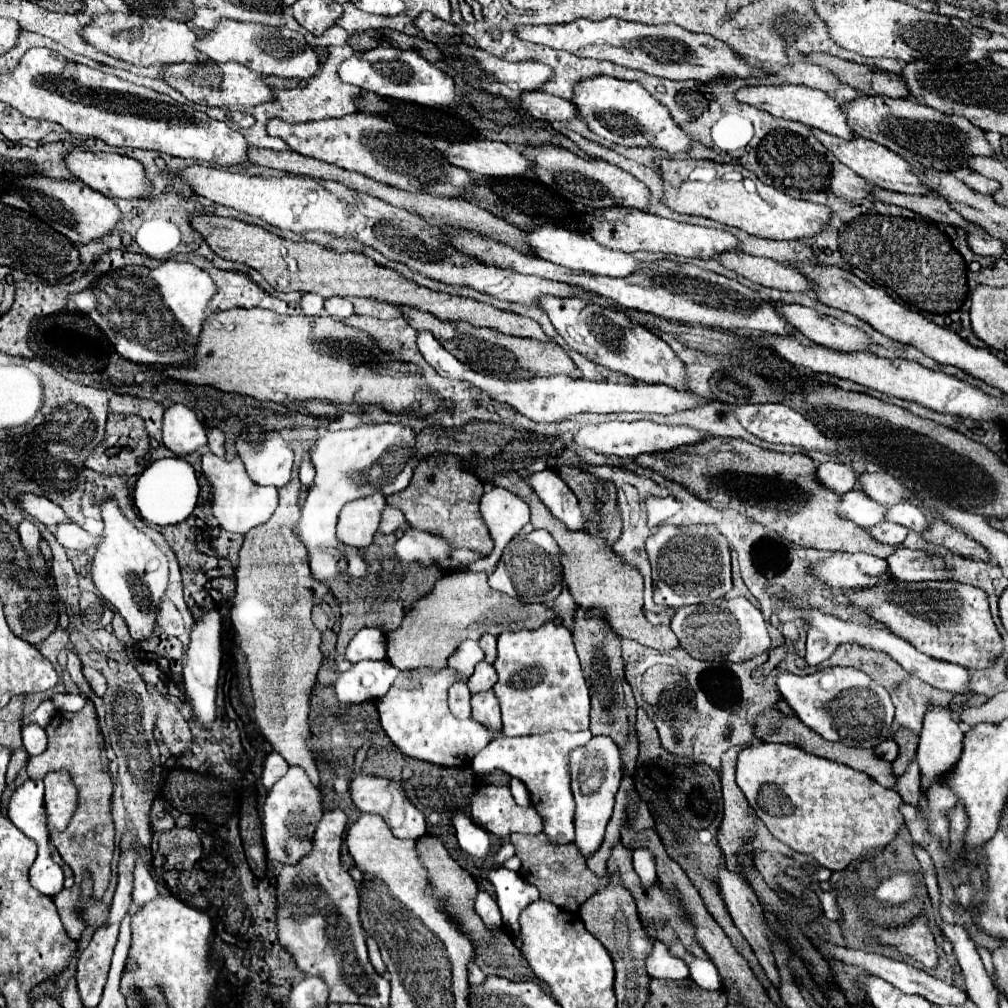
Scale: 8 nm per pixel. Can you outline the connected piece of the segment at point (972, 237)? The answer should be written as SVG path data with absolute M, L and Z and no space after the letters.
M968 229L968 245L974 253L978 255L986 255L986 257L998 257L1004 259L1006 249L1002 247L1000 239L994 239L992 235L982 233L982 229Z

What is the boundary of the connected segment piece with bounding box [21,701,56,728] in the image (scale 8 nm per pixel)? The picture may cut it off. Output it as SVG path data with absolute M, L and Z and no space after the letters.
M44 701L32 714L22 718L21 724L37 724L45 728L50 723L50 719L54 717L54 713L56 713L56 707L52 705L52 701Z

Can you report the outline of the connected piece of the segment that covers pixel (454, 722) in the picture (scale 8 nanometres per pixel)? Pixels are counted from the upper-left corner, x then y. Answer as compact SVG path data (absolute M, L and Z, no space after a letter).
M418 667L412 669L410 675L418 679L420 687L400 689L392 685L390 691L376 701L382 729L386 731L394 747L398 747L406 757L428 761L440 767L468 765L470 759L492 741L492 735L474 719L458 719L450 713L446 705L446 691L450 685L460 681L462 675L458 675L458 671L450 671L450 667L442 667L438 671Z

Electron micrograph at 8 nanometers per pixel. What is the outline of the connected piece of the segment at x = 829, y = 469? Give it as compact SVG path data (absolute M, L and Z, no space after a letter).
M828 461L828 463L818 465L816 477L826 489L834 491L836 495L844 495L846 491L852 491L856 483L856 475L852 467L838 461Z

